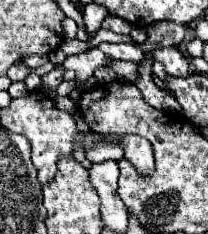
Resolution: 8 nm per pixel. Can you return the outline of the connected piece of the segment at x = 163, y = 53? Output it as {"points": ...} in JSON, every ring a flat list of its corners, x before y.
{"points":[[176,46,156,50,154,52,154,58,164,64,164,70,166,70,168,76,184,78,184,76,190,74,190,64,188,64,188,60,184,58,184,54]]}

